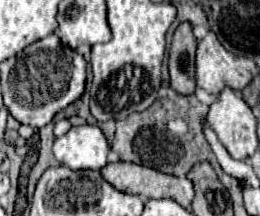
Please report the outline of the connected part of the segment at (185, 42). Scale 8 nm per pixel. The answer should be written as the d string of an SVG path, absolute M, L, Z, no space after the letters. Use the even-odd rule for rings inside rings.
M182 22L172 36L172 48L168 54L170 84L176 92L192 94L196 88L194 54L196 54L196 38L192 34L192 26L190 22Z

